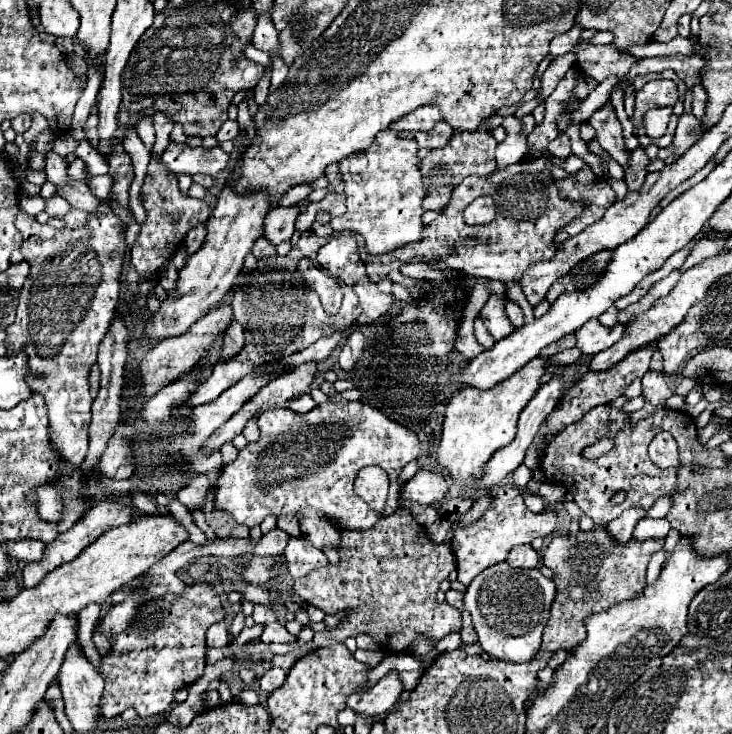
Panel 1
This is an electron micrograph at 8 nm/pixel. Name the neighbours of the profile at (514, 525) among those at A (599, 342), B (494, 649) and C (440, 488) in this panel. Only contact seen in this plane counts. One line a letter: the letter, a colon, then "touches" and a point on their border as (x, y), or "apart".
A: apart
B: touches (484, 570)
C: apart

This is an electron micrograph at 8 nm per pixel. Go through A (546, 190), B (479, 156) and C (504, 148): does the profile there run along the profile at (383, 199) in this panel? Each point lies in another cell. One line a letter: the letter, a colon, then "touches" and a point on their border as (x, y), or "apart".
A: touches (373, 254)
B: touches (423, 185)
C: apart

